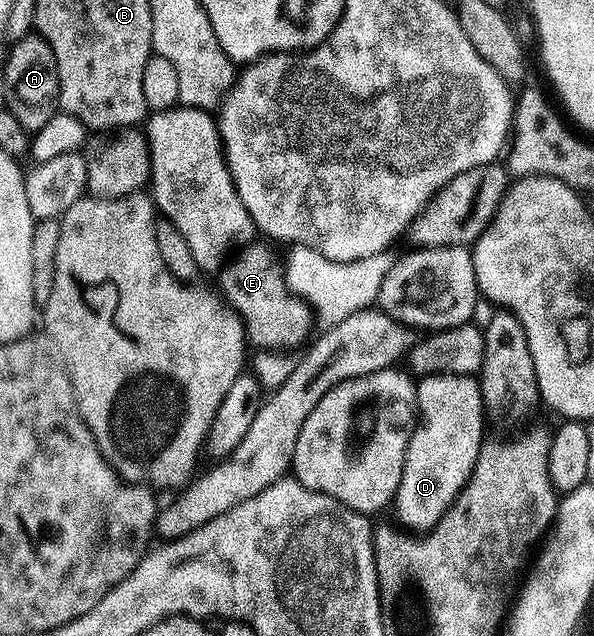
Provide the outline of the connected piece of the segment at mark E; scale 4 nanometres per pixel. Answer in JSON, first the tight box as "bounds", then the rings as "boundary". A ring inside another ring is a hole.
{"bounds":[218,241,314,351],"boundary":[[[253,241],[239,248],[218,272],[219,294],[244,322],[244,334],[253,348],[261,351],[288,351],[314,331],[312,308],[293,295],[284,280],[281,260],[267,247],[267,242]]]}

